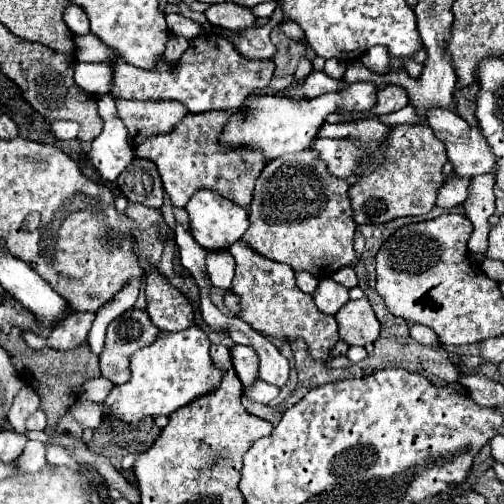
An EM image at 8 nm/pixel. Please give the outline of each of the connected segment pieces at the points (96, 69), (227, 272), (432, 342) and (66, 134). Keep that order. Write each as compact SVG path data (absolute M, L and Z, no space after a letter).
M77 63L75 83L91 95L103 95L111 89L111 65L107 63Z
M207 251L207 275L213 287L227 291L231 287L235 271L235 259L229 251Z
M409 323L409 335L411 335L417 343L421 343L421 345L425 345L425 347L435 347L435 345L439 345L437 335L435 335L429 327L423 327L423 325L417 325L417 323Z
M53 121L51 123L51 131L61 141L75 139L77 133L79 133L79 125L75 125L75 121Z

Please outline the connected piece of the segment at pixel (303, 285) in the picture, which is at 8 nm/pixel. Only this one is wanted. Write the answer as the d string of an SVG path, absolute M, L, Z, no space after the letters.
M297 273L297 285L305 293L315 293L315 289L319 285L319 279L313 277L311 273Z

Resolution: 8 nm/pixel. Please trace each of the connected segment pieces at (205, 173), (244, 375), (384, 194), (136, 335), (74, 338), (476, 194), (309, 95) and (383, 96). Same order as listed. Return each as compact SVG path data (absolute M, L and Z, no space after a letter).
M243 107L227 111L215 109L197 115L187 113L183 117L185 121L179 121L179 127L171 129L171 133L159 133L135 147L135 157L151 159L157 165L159 175L163 179L163 187L175 207L185 207L189 197L199 189L213 189L239 207L247 207L251 203L255 181L267 161L263 161L263 155L255 149L233 149L219 143L227 121L241 109Z
M233 345L233 365L235 371L241 379L243 385L251 385L253 381L257 381L257 369L259 369L259 359L255 355L253 347L247 345Z
M397 125L381 151L383 163L363 179L357 179L349 189L355 221L379 225L397 217L429 213L435 205L437 189L443 185L445 145L435 139L429 125Z
M129 309L111 321L107 329L105 349L99 355L101 375L119 385L129 379L129 357L155 341L159 329L151 323L149 315L139 309Z
M71 313L67 319L63 319L47 337L47 347L53 349L73 349L79 347L81 341L87 339L91 323L95 313Z
M479 175L473 179L469 197L463 203L465 215L473 223L475 231L469 239L469 251L483 255L487 251L489 235L489 217L495 213L495 195L493 195L493 175Z
M311 71L309 77L299 81L299 85L285 87L283 91L279 91L275 95L277 97L287 97L291 101L305 101L305 99L315 99L315 97L319 97L323 93L329 93L329 91L339 91L339 89L345 89L343 81L331 79L323 71Z
M387 85L379 89L377 93L377 105L371 109L373 115L381 113L393 113L399 111L403 105L407 105L407 93L399 85Z

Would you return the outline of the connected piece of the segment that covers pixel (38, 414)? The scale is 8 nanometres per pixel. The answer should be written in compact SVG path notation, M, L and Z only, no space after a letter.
M37 409L27 421L25 421L25 425L27 425L27 429L29 431L43 431L45 427L47 427L47 417L45 417L45 413L41 411L41 409Z

